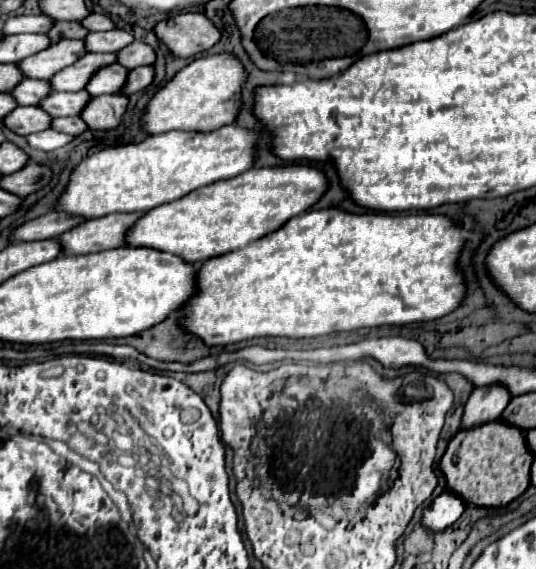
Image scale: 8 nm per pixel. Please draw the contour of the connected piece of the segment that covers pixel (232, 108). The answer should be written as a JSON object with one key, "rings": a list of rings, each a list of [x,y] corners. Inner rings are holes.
{"rings":[[[230,52],[196,58],[150,100],[144,114],[144,130],[148,134],[162,134],[170,130],[212,132],[214,128],[232,124],[242,110],[242,90],[246,78],[248,72],[244,64]]]}

